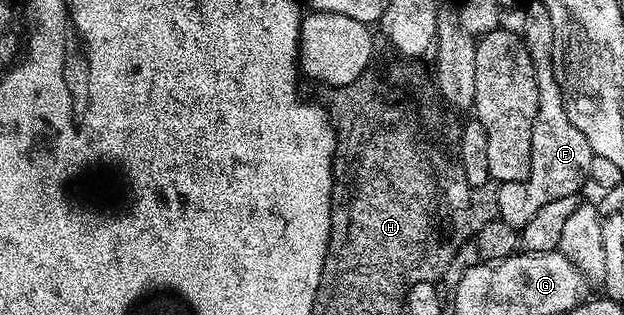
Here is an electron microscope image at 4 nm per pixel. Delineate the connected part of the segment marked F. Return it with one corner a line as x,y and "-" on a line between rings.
545,19
539,21
526,21
520,28
520,36
525,41
532,67
536,71
536,91
538,92
538,110
536,111
536,123
532,123
532,155
530,156
530,174
523,181
501,183
498,189
498,213
497,216
504,223
521,227
545,207
556,199
564,199
564,195
581,194
582,184
590,177
590,168
596,164
596,158
592,147
588,147
588,139
584,139
582,132
575,127
572,119
568,119
568,111
564,111
564,99
560,87
556,83
556,75
552,71
552,27

